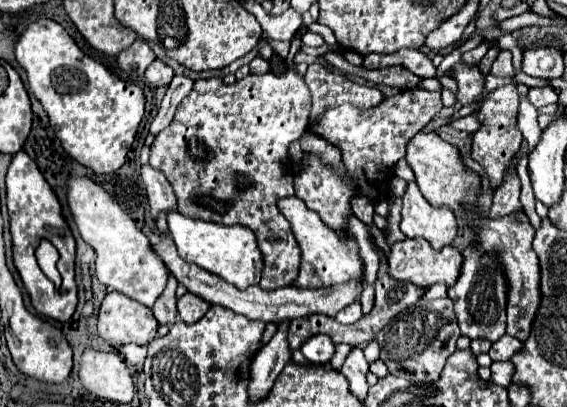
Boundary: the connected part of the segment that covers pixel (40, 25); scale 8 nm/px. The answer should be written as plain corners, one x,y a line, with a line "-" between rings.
38,20
16,42
16,60
28,74
32,94
48,112
50,126
64,150
96,174
124,166
144,116
144,92
120,80
104,64
86,56
70,34
54,20

